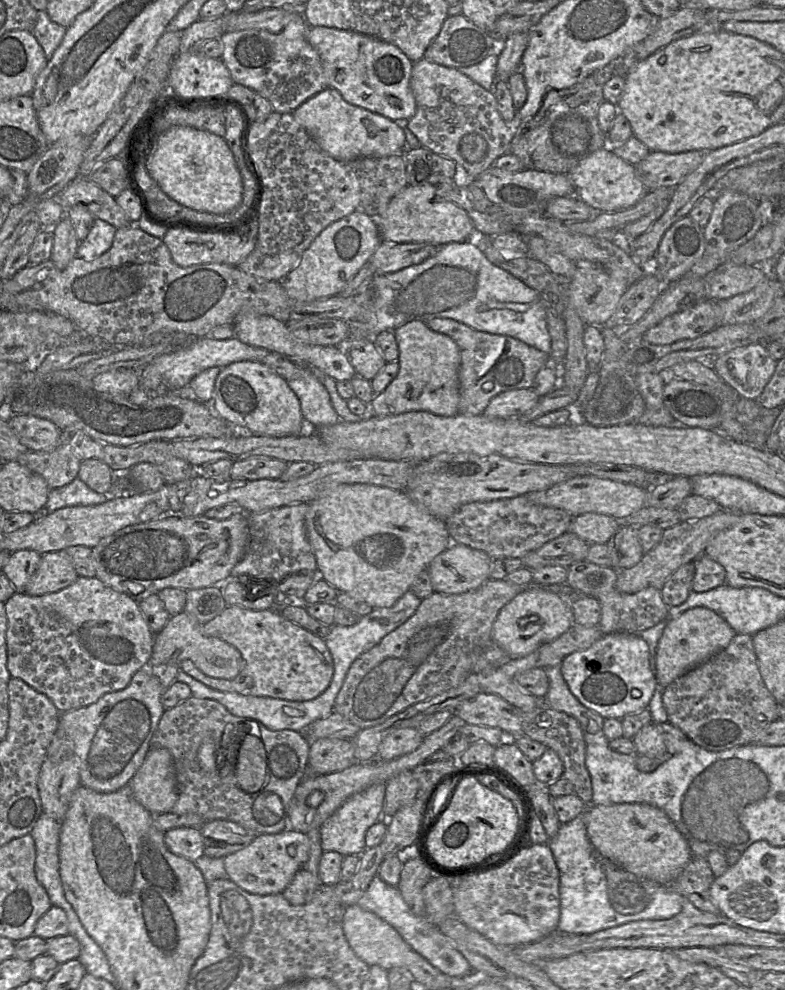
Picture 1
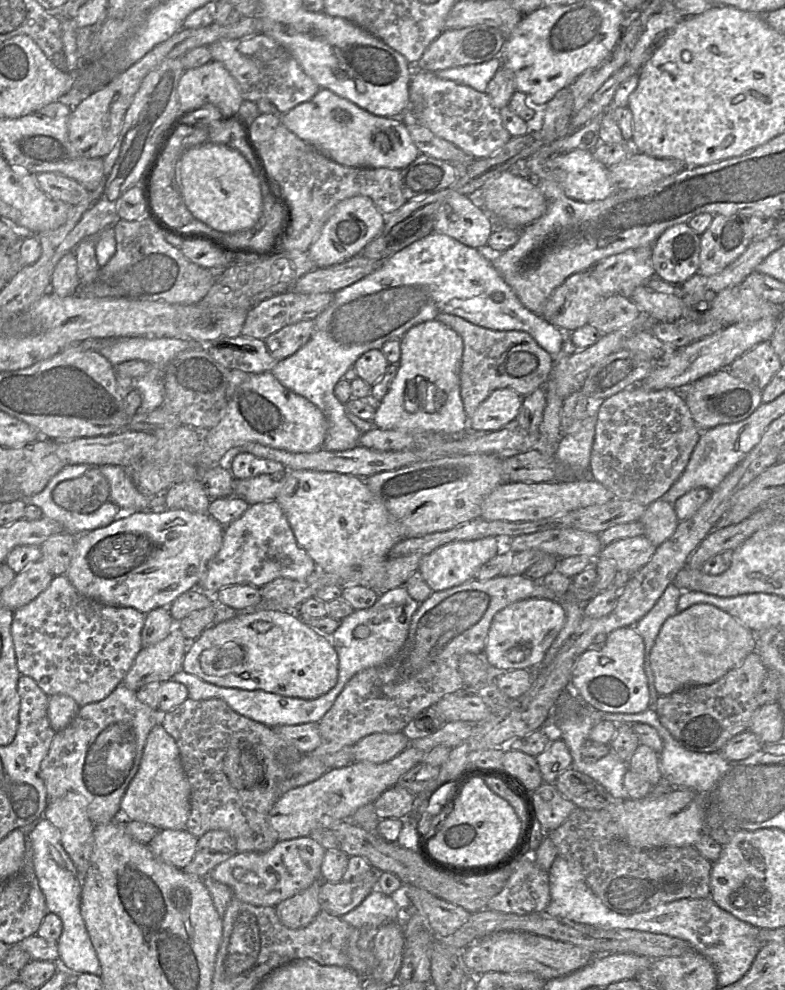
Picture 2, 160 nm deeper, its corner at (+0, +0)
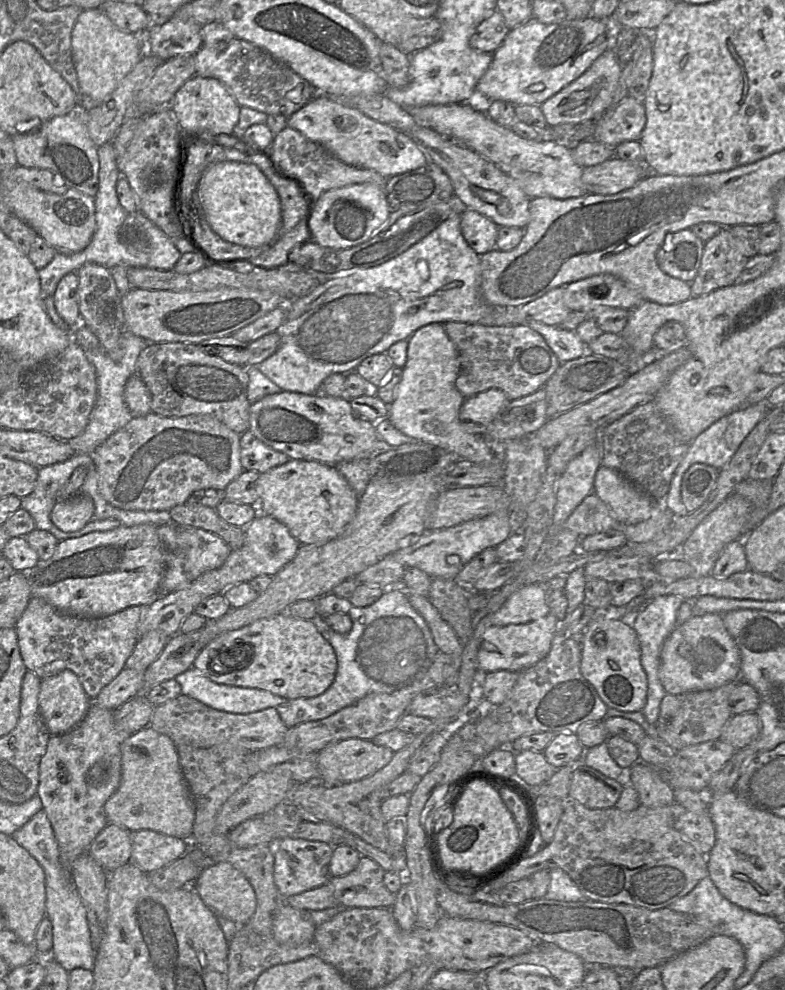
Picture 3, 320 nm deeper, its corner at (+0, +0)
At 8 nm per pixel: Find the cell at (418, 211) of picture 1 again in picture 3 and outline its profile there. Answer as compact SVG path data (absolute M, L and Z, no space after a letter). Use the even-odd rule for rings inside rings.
M467 208L460 217L462 235L476 254L481 256L496 249L499 226L489 218Z

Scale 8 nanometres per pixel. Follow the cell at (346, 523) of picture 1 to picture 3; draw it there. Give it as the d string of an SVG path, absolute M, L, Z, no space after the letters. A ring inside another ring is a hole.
M289 459L287 463L260 474L257 490L259 511L283 523L301 545L323 544L338 537L354 518L359 504L359 497L336 466L318 461Z

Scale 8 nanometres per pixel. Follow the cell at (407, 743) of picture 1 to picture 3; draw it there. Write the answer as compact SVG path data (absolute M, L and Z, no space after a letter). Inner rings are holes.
M346 739L330 744L317 753L317 765L320 779L326 786L337 786L355 782L373 775L385 767L393 758L391 749L378 746L372 740Z

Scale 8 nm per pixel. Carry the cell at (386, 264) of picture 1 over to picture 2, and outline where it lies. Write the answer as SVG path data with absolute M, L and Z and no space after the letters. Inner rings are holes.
M358 255L343 263L315 267L297 280L292 291L303 294L335 293L369 275L383 262Z

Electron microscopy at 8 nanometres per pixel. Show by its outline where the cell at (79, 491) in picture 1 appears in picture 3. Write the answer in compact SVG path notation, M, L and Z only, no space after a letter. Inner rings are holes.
M75 454L66 461L57 462L38 468L35 488L28 496L21 498L20 507L26 510L31 515L34 520L36 529L47 531L51 533L58 541L61 541L71 538L78 538L95 531L109 531L121 525L121 523L115 519L91 520L80 530L74 532L63 532L52 523L50 514L53 507L58 502L57 492L69 481L71 475L77 468L81 466L90 467L91 465L94 465L91 459L91 455Z

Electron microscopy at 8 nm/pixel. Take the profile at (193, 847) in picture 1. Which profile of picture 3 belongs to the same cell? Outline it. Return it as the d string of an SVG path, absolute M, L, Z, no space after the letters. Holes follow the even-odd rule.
M153 830L131 833L130 862L145 873L161 869L174 862L191 847L189 840L180 839Z

